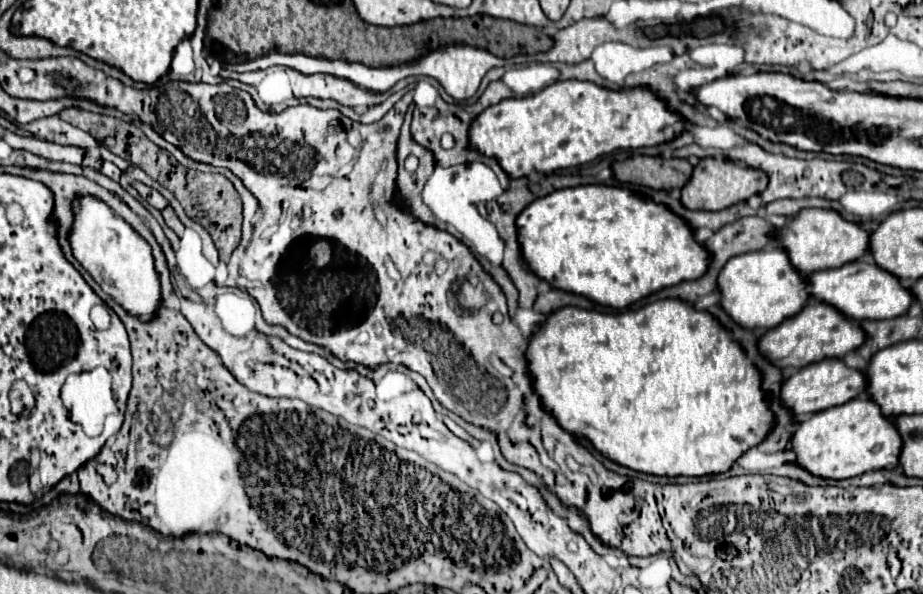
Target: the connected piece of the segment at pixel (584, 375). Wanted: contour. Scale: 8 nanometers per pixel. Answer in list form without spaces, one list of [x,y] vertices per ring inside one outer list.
[[[660,299],[638,309],[628,309],[622,313],[598,313],[586,311],[580,307],[564,307],[556,313],[546,317],[546,323],[532,335],[526,351],[528,367],[534,377],[534,389],[542,399],[546,411],[550,411],[562,429],[570,431],[576,437],[586,437],[592,445],[606,455],[608,459],[626,465],[634,471],[652,473],[652,475],[688,475],[688,477],[702,477],[702,475],[720,475],[728,471],[748,449],[756,447],[770,435],[770,427],[774,427],[774,413],[772,403],[762,389],[762,371],[748,359],[742,345],[730,337],[728,329],[708,311],[696,309],[692,303],[684,299]]]

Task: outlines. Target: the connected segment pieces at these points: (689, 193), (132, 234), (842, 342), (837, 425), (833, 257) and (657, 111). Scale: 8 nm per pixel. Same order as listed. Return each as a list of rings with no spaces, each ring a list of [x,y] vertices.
[[[706,157],[706,159],[700,159],[700,163],[694,167],[690,181],[682,189],[682,203],[688,209],[720,211],[736,205],[738,201],[752,197],[754,193],[762,193],[766,187],[768,187],[768,175],[764,171],[752,169],[752,167],[738,167],[730,159]]]
[[[74,195],[70,201],[70,211],[74,223],[68,241],[74,257],[130,315],[136,315],[142,321],[150,319],[160,305],[160,283],[150,245],[122,217],[112,215],[104,201],[92,195]]]
[[[812,299],[804,305],[804,309],[792,317],[780,323],[776,329],[770,329],[760,339],[760,351],[778,367],[806,367],[810,363],[836,357],[842,359],[846,353],[862,347],[866,341],[866,335],[862,335],[862,327],[858,327],[856,321],[846,317],[836,307]]]
[[[866,395],[850,399],[844,405],[830,407],[814,413],[808,421],[796,427],[792,437],[792,451],[796,451],[796,463],[812,471],[814,475],[832,479],[850,479],[874,469],[898,467],[898,455],[902,453],[902,435],[894,431],[892,417],[882,415],[880,407]]]
[[[802,209],[792,223],[776,231],[776,239],[788,251],[792,265],[808,275],[822,269],[836,269],[870,255],[870,231],[846,221],[838,211],[828,209]]]
[[[556,81],[546,89],[522,97],[522,99],[504,99],[498,105],[488,107],[482,115],[472,121],[470,127],[470,145],[488,157],[496,157],[502,169],[510,177],[528,177],[532,173],[552,173],[558,169],[576,167],[588,163],[600,155],[612,153],[616,149],[638,149],[638,147],[654,147],[680,137],[688,119],[668,109],[668,101],[660,97],[650,87],[632,87],[632,89],[606,89],[590,81]]]

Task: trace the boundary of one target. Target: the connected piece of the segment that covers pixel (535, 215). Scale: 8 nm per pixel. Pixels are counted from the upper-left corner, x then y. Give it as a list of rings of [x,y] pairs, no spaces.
[[[582,185],[558,189],[532,201],[518,215],[516,225],[522,257],[540,279],[562,291],[584,295],[600,305],[624,309],[654,291],[706,275],[706,247],[694,239],[692,227],[664,203],[654,203],[652,199],[634,195],[624,187]]]

